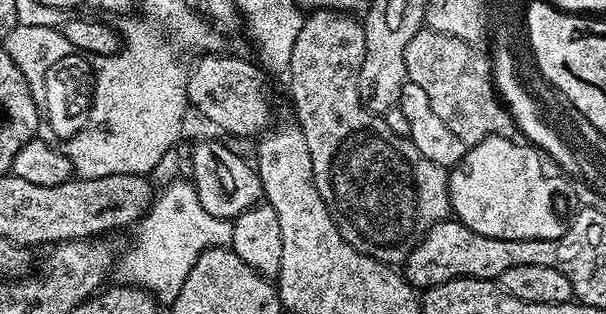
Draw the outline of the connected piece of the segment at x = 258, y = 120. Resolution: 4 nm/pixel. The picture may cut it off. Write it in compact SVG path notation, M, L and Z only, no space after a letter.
M202 53L195 58L198 60L195 61L194 67L192 63L186 76L186 97L189 106L200 109L226 135L261 136L267 126L266 91L262 88L267 76L257 62L249 63L246 59L222 54Z

